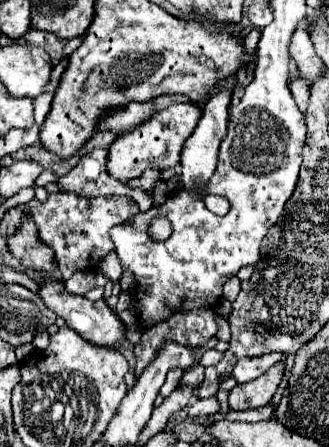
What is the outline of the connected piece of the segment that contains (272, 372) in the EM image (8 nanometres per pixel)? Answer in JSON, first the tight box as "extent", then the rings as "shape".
{"extent":[229,361,285,409],"shape":[[[279,361],[267,373],[257,377],[255,381],[235,385],[229,393],[229,407],[231,409],[247,409],[249,405],[251,407],[267,405],[273,399],[283,375],[285,375],[285,363]]]}

